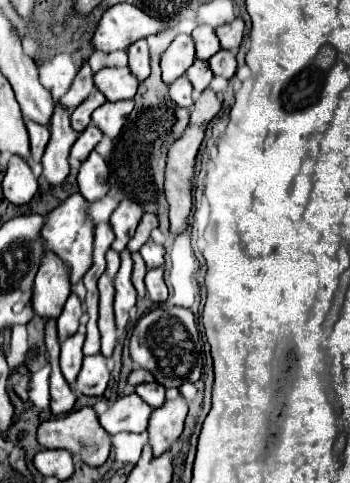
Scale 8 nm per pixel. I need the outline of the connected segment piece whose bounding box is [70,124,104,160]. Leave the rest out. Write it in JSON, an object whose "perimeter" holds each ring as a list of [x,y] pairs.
{"perimeter":[[[90,124],[84,132],[80,132],[80,136],[78,136],[78,140],[74,142],[74,146],[72,146],[72,156],[76,158],[76,160],[84,160],[92,150],[94,150],[94,146],[102,140],[102,132],[94,126],[94,124]]]}

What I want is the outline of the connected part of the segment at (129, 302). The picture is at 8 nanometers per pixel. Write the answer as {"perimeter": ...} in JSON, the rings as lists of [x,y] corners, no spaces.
{"perimeter":[[[124,250],[120,254],[122,266],[116,274],[114,286],[116,286],[116,298],[114,298],[114,312],[116,312],[116,324],[118,328],[124,328],[128,324],[128,312],[136,304],[136,290],[132,288],[130,274],[132,274],[132,258],[130,252]]]}

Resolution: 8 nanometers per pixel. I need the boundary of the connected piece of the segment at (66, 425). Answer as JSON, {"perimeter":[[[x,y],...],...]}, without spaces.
{"perimeter":[[[90,406],[74,410],[66,418],[50,418],[42,422],[38,428],[38,442],[42,448],[64,448],[72,454],[78,454],[88,466],[102,466],[110,454],[110,434],[104,432],[94,408]]]}

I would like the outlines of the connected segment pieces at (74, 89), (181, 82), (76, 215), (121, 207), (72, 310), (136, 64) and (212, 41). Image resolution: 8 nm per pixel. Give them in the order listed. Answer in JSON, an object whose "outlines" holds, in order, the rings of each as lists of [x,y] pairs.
{"outlines":[[[[84,62],[82,64],[82,68],[80,68],[80,72],[76,74],[76,78],[74,78],[74,82],[72,82],[72,86],[70,86],[70,90],[60,98],[60,102],[66,106],[66,108],[76,108],[82,100],[86,100],[88,96],[90,96],[90,92],[94,90],[94,72],[92,72],[92,68],[90,68],[90,64],[88,62]]],[[[180,76],[176,82],[170,84],[170,98],[178,104],[178,106],[192,106],[192,84],[186,76]]],[[[82,194],[68,196],[58,208],[54,208],[40,230],[40,238],[44,242],[44,248],[54,252],[66,266],[70,274],[70,282],[76,284],[86,270],[92,266],[92,242],[94,242],[94,224],[86,216],[88,202],[82,198]]],[[[122,200],[118,204],[118,208],[110,216],[110,226],[116,234],[116,240],[112,242],[112,250],[122,252],[126,248],[128,240],[136,232],[136,226],[138,226],[142,214],[144,214],[142,208],[138,208],[138,204],[134,204],[132,200]]],[[[72,292],[72,296],[66,300],[64,304],[64,310],[62,314],[58,316],[58,336],[60,336],[60,342],[64,342],[66,338],[74,336],[78,332],[78,320],[82,316],[82,302],[80,298]]],[[[136,40],[130,48],[128,48],[128,58],[130,58],[130,70],[134,70],[134,74],[138,76],[138,80],[144,80],[146,76],[150,76],[150,58],[148,58],[148,44],[146,40]]],[[[200,24],[198,28],[194,28],[192,38],[196,44],[196,58],[200,58],[200,60],[210,60],[210,56],[214,56],[220,50],[218,36],[216,36],[214,28],[208,24]]]]}

